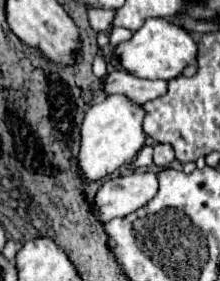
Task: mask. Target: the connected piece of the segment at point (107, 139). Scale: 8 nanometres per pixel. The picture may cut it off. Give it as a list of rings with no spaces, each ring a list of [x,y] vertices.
[[[107,95],[103,101],[95,103],[81,125],[81,149],[79,149],[79,167],[89,181],[97,181],[105,175],[111,175],[121,165],[129,163],[145,145],[147,133],[143,131],[143,105],[129,101],[125,95]]]

